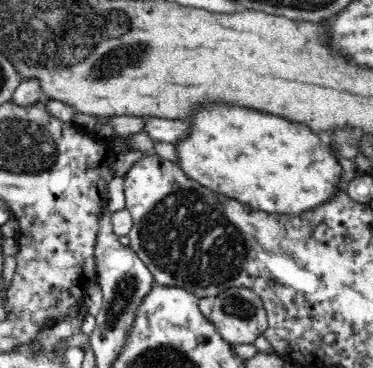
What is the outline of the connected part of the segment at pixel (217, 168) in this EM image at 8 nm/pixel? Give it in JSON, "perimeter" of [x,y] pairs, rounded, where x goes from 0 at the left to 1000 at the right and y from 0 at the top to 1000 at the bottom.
{"perimeter":[[[550,285],[517,313],[517,323],[507,323],[507,334],[517,340],[512,372],[469,394],[480,454],[507,486],[560,508],[576,524],[609,530],[710,579],[802,584],[887,546],[925,519],[914,508],[925,443],[914,438],[903,410],[887,394],[871,394],[855,367],[839,361],[823,340],[780,334],[764,318],[737,318],[689,296],[657,296],[635,285]]]}

